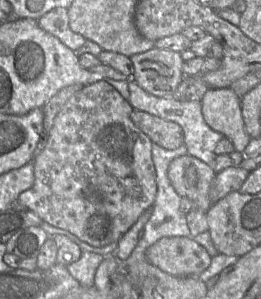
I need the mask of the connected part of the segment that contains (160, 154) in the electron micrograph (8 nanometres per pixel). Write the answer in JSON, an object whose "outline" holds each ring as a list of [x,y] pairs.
{"outline":[[[153,143],[151,146],[151,154],[152,154],[152,161],[156,174],[156,184],[157,184],[156,197],[152,207],[150,208],[151,216],[147,221],[147,223],[144,225],[142,235],[136,247],[132,251],[131,255],[127,258],[127,260],[123,261],[122,269],[124,270],[124,272],[127,272],[127,270],[131,268],[134,264],[148,262],[148,260],[146,259],[146,250],[150,246],[152,246],[155,242],[157,242],[159,239],[163,237],[191,236],[190,230],[186,222],[186,214],[184,214],[180,210],[181,196],[179,196],[176,193],[168,178],[168,167],[170,162],[176,157],[186,155],[187,149],[184,145],[181,145],[176,149],[167,150]]]}

